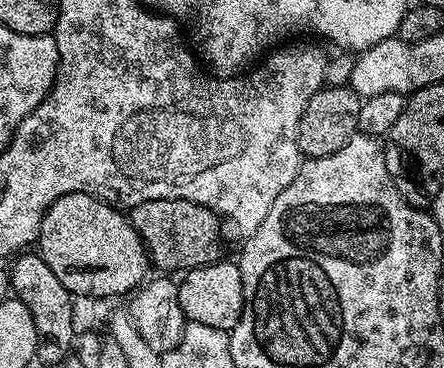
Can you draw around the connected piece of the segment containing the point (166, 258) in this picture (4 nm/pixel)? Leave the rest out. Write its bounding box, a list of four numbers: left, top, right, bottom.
[130,199,222,273]

